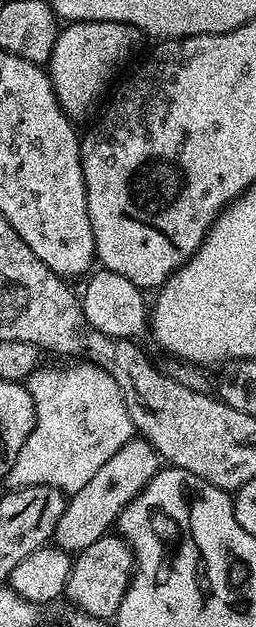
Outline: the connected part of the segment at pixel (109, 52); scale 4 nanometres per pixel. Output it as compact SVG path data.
M94 20L69 22L58 31L47 71L59 106L69 115L70 120L80 122L96 106L101 91L110 87L109 79L120 66L125 52L132 50L133 36L135 30L130 24Z

